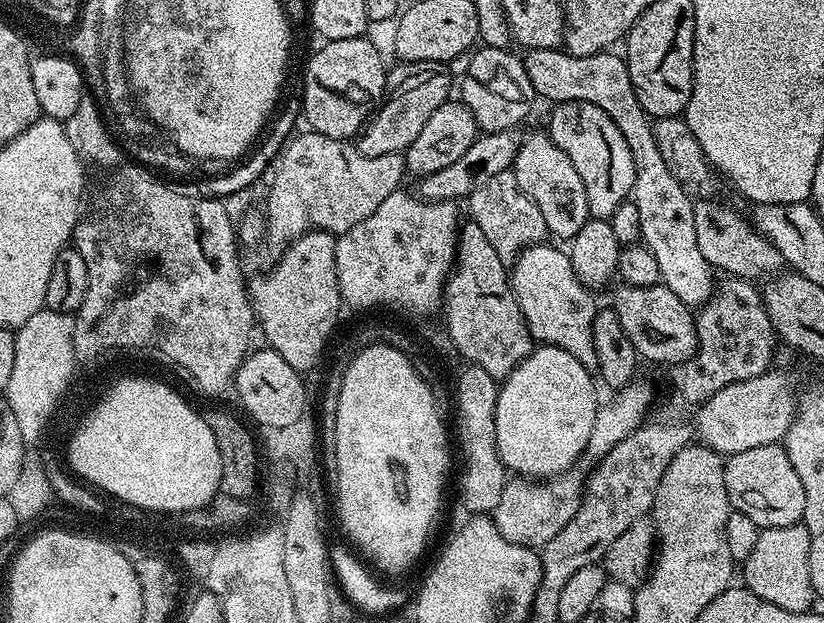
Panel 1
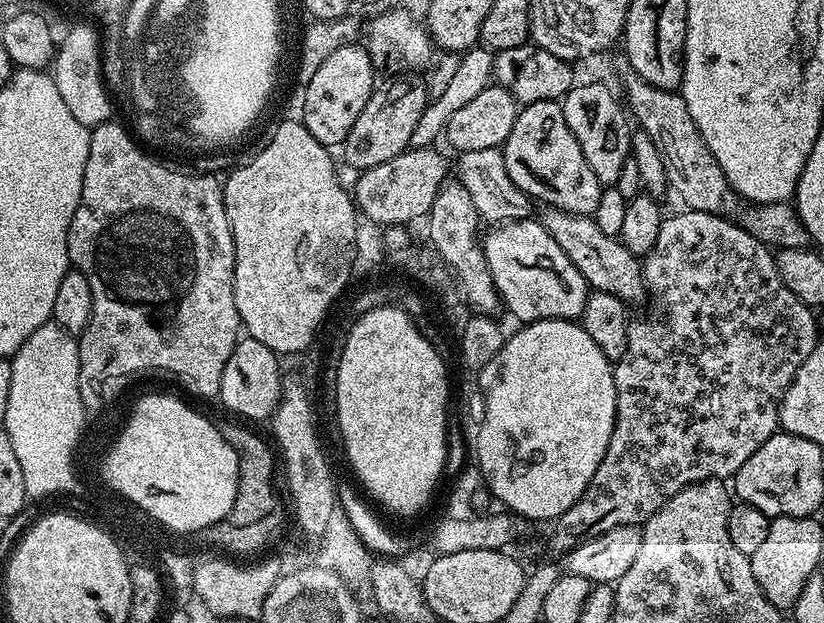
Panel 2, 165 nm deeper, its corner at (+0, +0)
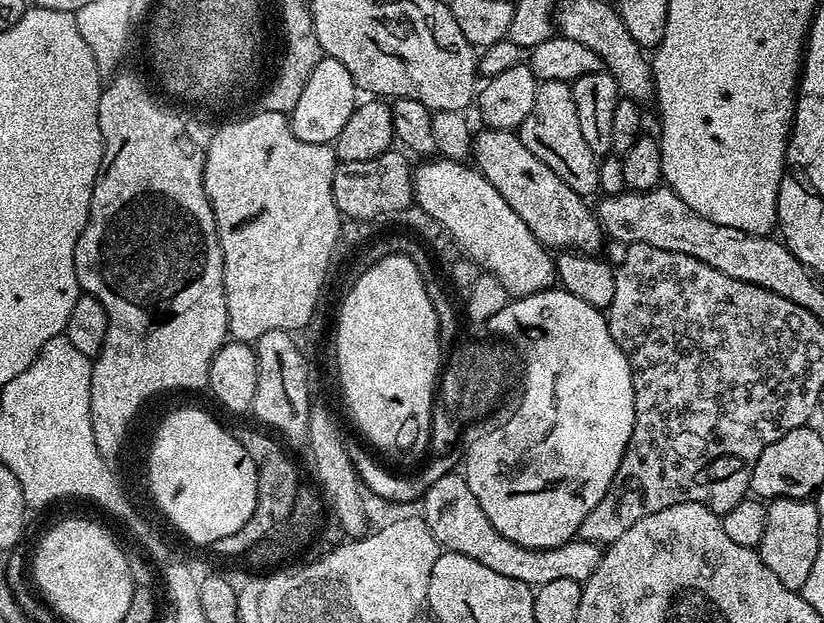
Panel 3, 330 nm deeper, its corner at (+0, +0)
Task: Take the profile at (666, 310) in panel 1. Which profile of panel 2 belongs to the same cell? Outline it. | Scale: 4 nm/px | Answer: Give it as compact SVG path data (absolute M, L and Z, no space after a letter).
M551 207L545 212L545 216L542 216L544 229L550 238L554 238L554 242L558 242L558 246L562 246L562 250L566 250L566 258L578 266L589 289L614 294L628 306L633 306L646 296L641 261L619 238L602 234L592 216L579 216Z

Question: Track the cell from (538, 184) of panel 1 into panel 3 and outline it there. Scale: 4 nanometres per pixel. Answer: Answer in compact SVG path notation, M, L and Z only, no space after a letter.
M541 80L536 86L536 97L530 114L521 122L518 135L522 146L538 158L538 162L546 162L566 186L575 192L589 194L600 187L600 165L595 152L590 150L586 137L582 134L582 126L578 126L578 106L574 106L572 85L566 80Z

